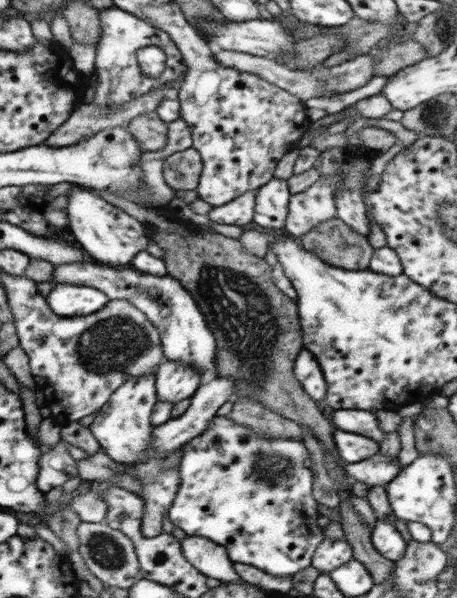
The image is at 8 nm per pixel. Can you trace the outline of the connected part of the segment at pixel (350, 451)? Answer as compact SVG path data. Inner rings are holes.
M335 430L333 440L340 459L347 464L359 463L380 452L380 443L363 435Z

